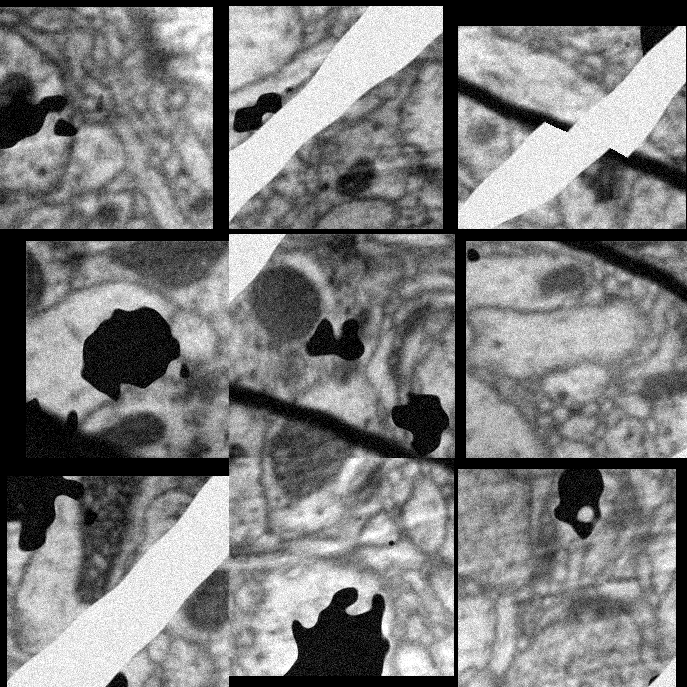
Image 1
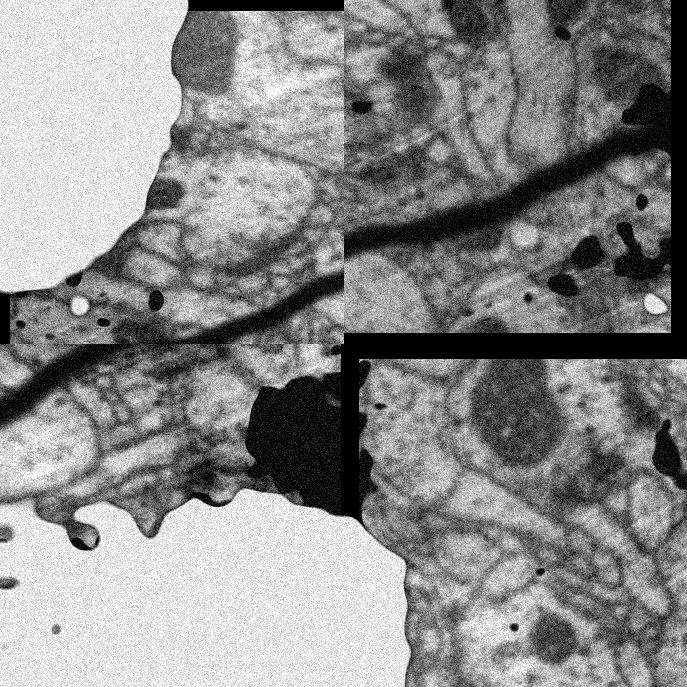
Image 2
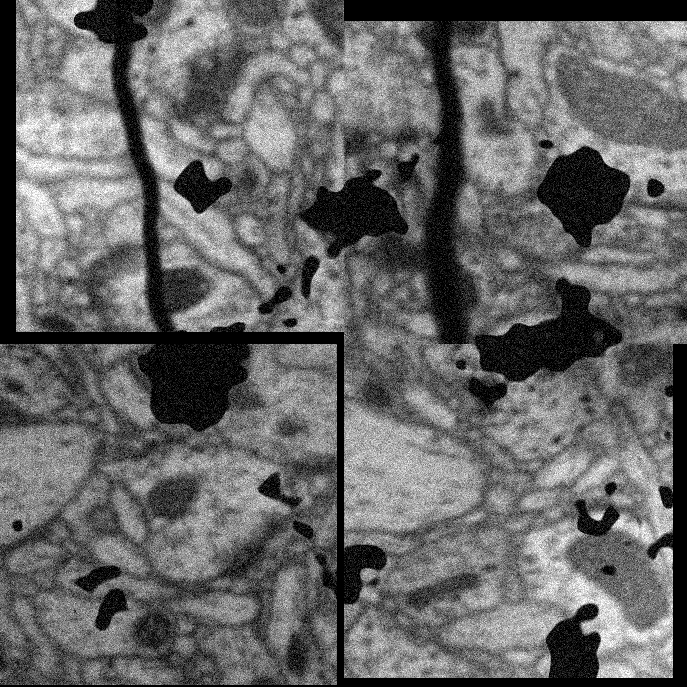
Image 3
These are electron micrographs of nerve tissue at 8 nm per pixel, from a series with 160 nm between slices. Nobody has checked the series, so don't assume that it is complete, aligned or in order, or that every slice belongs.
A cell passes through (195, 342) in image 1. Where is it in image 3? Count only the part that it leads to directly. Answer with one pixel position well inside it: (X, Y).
(137, 406)

